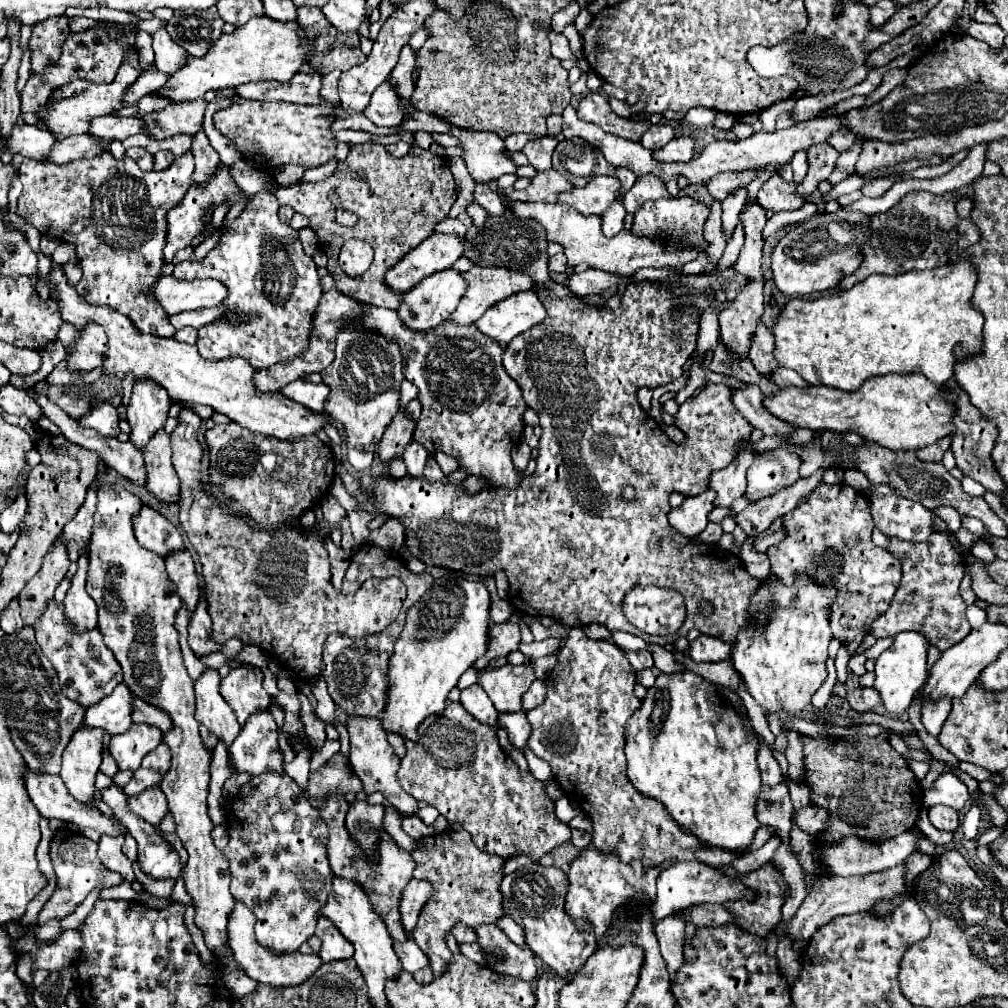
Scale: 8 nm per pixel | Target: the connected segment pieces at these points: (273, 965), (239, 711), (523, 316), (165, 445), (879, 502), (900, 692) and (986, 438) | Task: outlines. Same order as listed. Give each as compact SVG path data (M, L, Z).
M236 904L234 912L230 914L228 944L232 948L234 960L238 960L238 964L248 972L250 978L254 978L260 984L268 984L268 986L276 986L276 988L298 986L304 980L308 980L322 966L322 960L318 954L292 952L286 956L270 956L270 952L266 952L266 948L258 948L258 942L254 940L254 914L242 904Z
M250 666L230 670L220 684L220 694L236 712L240 724L244 724L254 710L270 706L270 696L262 688L262 670L254 672Z
M526 290L502 300L502 304L494 304L494 308L488 308L474 326L504 348L514 336L540 324L544 316L546 310L536 292Z
M162 430L158 436L154 436L154 440L150 440L150 448L144 452L144 462L148 470L148 490L158 498L158 502L164 504L178 502L180 492L170 456L170 436Z
M887 484L871 488L869 504L874 524L886 536L908 542L922 542L928 540L934 532L934 514L922 504L898 496Z
M900 632L898 636L894 636L892 646L878 656L876 670L874 670L874 674L876 674L874 690L878 690L884 708L892 716L906 712L910 708L914 692L924 684L924 680L926 680L926 650L928 650L928 644L922 634Z
M954 380L946 382L950 386L950 390L954 394L958 394L958 404L956 404L956 416L954 416L954 426L956 426L956 432L952 436L952 452L954 452L954 458L956 458L956 466L964 472L964 476L970 476L974 478L976 482L980 482L986 490L994 492L996 496L1002 496L1006 486L1002 482L1002 478L998 476L998 470L994 468L994 462L990 458L992 454L992 448L996 444L996 436L998 436L998 428L986 420L978 408L974 408L968 400L968 396L962 392L962 388L958 388L958 384Z

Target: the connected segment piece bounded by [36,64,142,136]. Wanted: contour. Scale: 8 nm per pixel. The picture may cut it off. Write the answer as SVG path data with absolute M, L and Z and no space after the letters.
M122 64L118 70L118 76L114 78L112 84L90 84L86 90L70 96L70 98L60 98L60 100L48 100L42 110L36 112L36 118L40 120L40 124L44 124L52 134L56 136L74 136L74 134L86 134L86 124L90 124L90 120L94 116L106 116L112 114L114 110L122 108L122 94L124 88L130 86L138 76L142 74L140 66L130 66L130 64Z

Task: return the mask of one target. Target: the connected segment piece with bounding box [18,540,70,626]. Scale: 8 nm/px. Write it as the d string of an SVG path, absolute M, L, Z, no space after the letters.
M62 540L54 542L54 548L46 554L42 568L30 578L20 592L20 614L22 626L34 626L34 622L44 614L48 602L54 598L56 586L62 582L64 574L68 572L70 560L66 560L66 548L62 548Z

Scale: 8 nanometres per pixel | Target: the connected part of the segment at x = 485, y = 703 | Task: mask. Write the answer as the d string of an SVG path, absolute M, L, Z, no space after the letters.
M478 684L468 686L466 690L462 690L460 694L460 704L464 706L464 710L474 716L478 722L488 724L496 730L496 720L498 720L498 712L494 712L490 698L486 696L486 692L482 692L482 688L478 688Z

